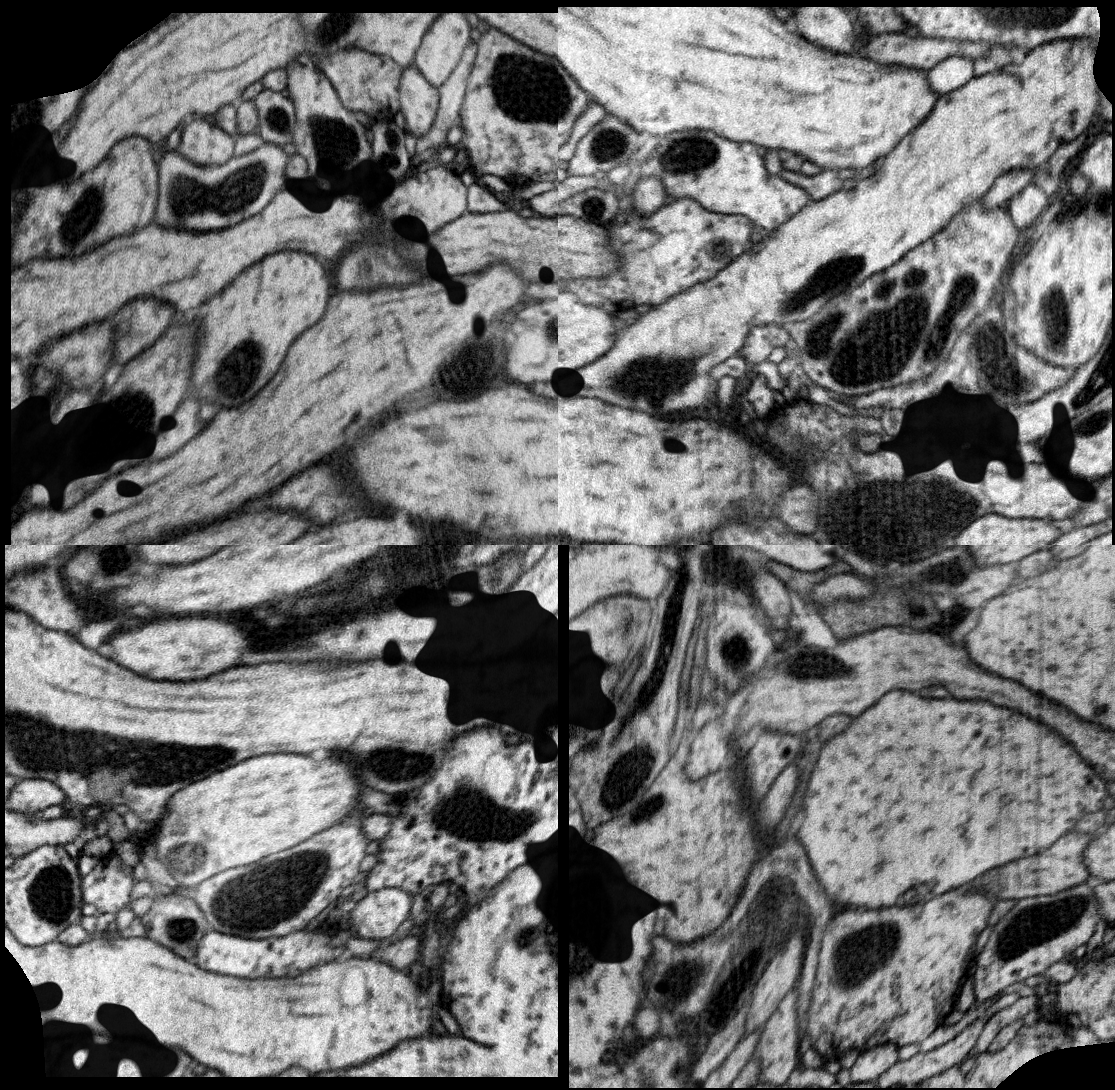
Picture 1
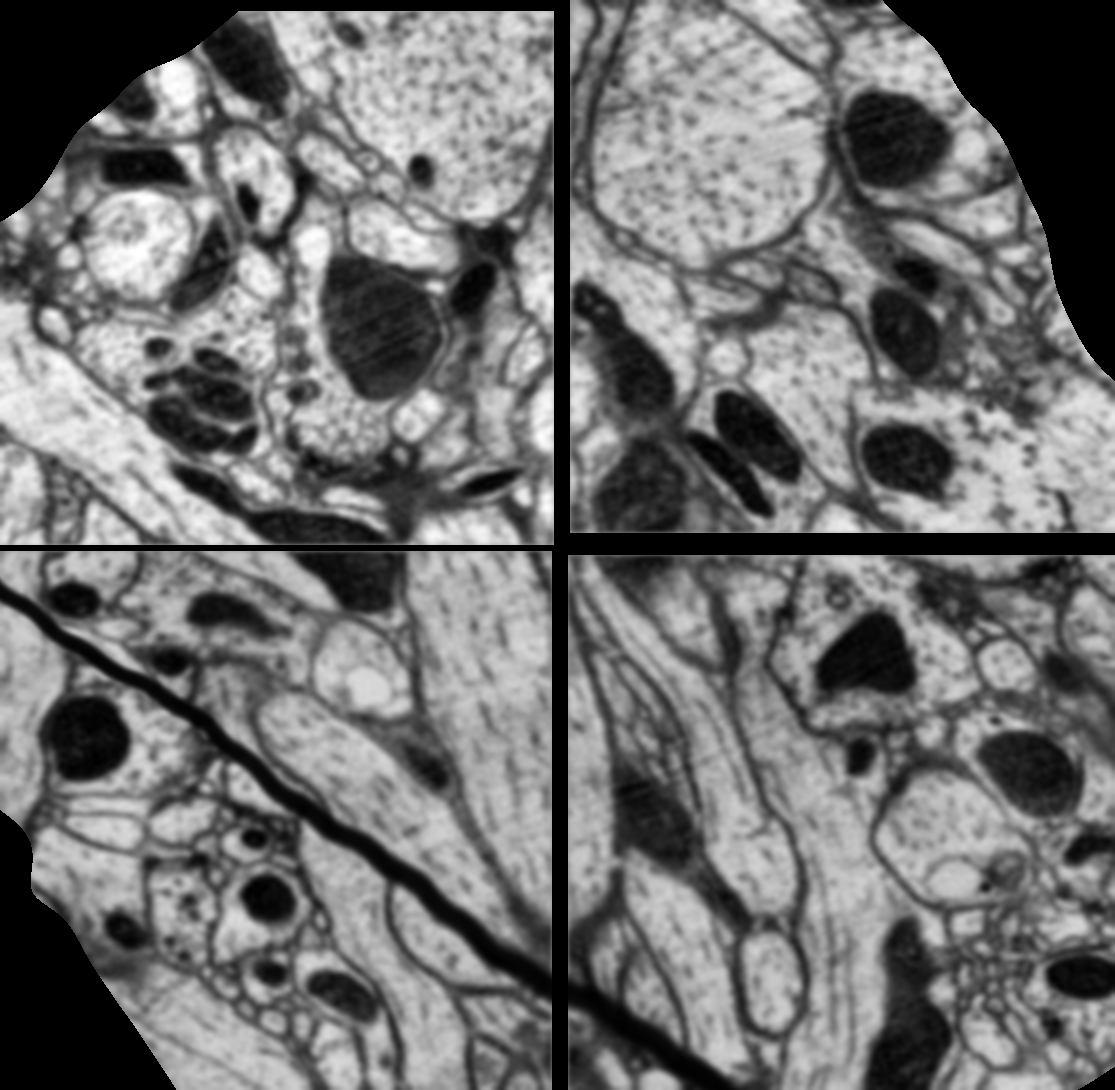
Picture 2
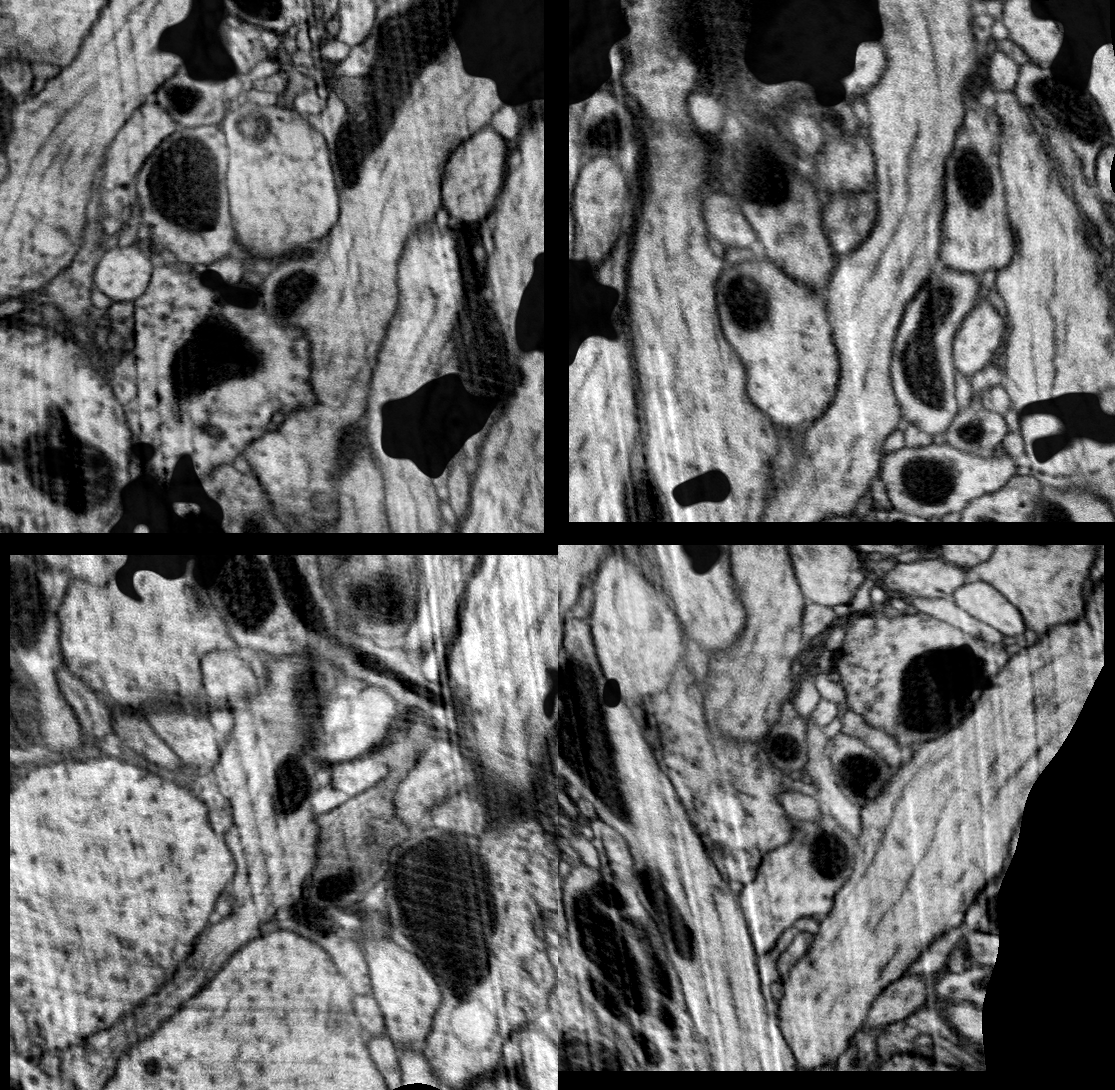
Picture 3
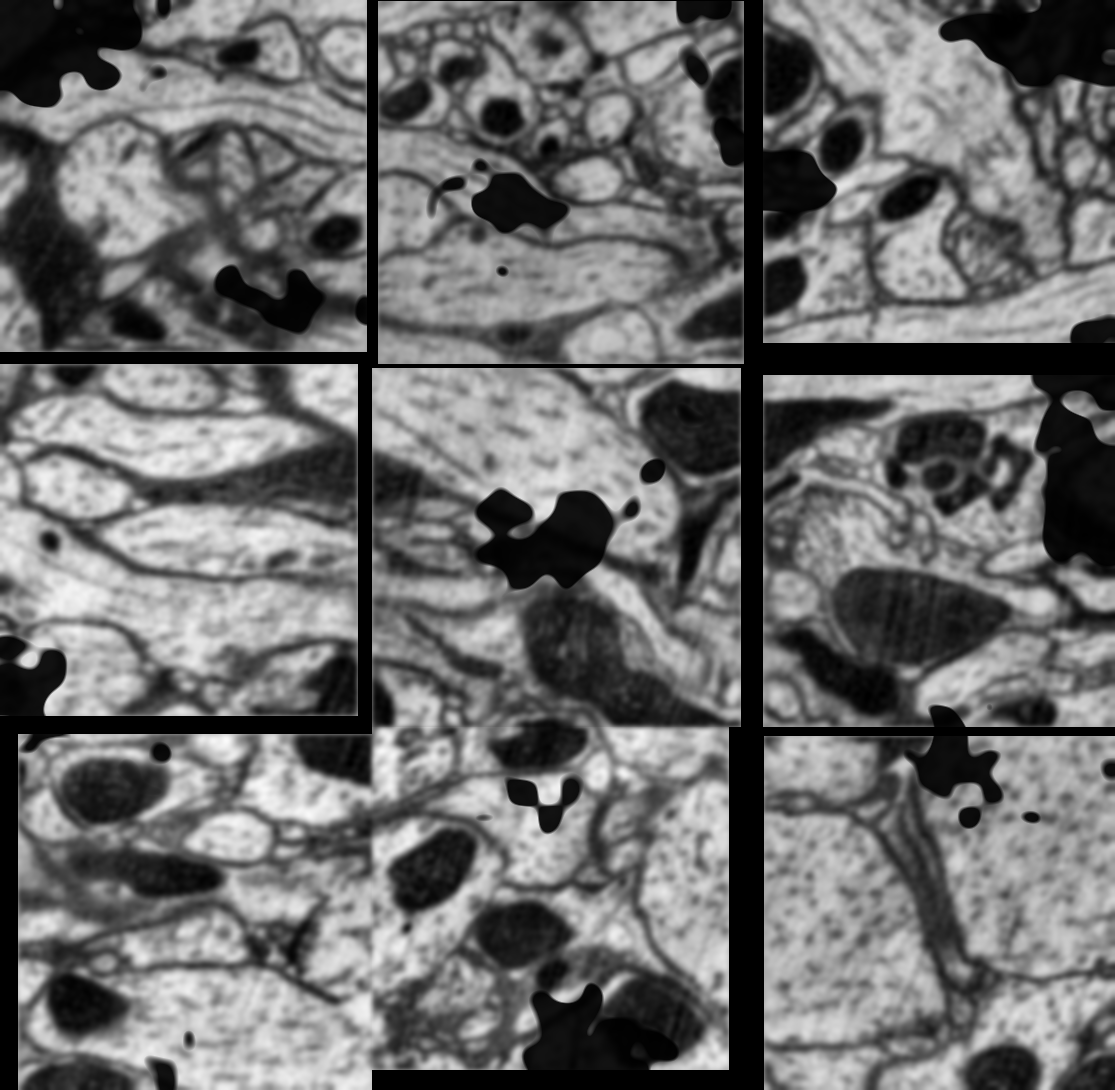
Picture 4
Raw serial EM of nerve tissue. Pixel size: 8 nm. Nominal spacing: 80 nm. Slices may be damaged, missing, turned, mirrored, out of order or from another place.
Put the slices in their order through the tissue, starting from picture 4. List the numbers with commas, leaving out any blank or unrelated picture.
4, 2, 3, 1

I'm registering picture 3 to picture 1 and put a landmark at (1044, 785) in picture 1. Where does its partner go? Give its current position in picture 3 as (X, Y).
(72, 998)

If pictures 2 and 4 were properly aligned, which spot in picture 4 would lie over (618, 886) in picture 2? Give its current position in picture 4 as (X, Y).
(312, 411)

